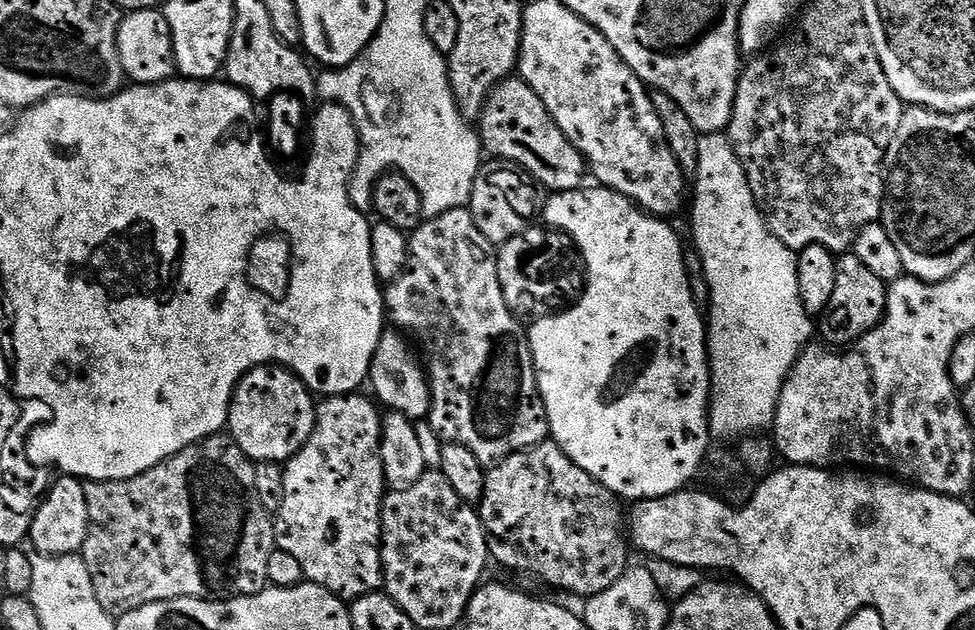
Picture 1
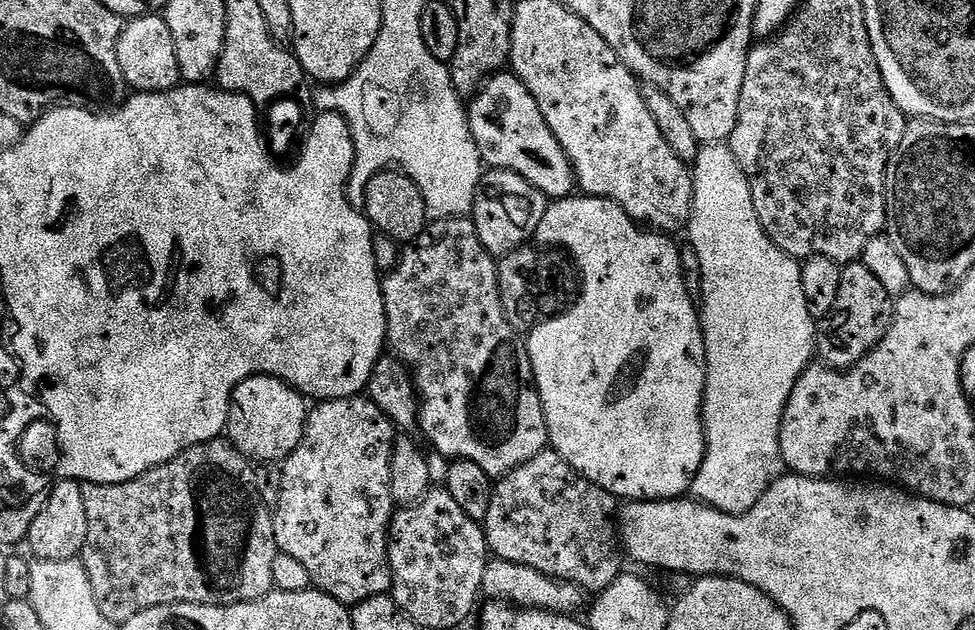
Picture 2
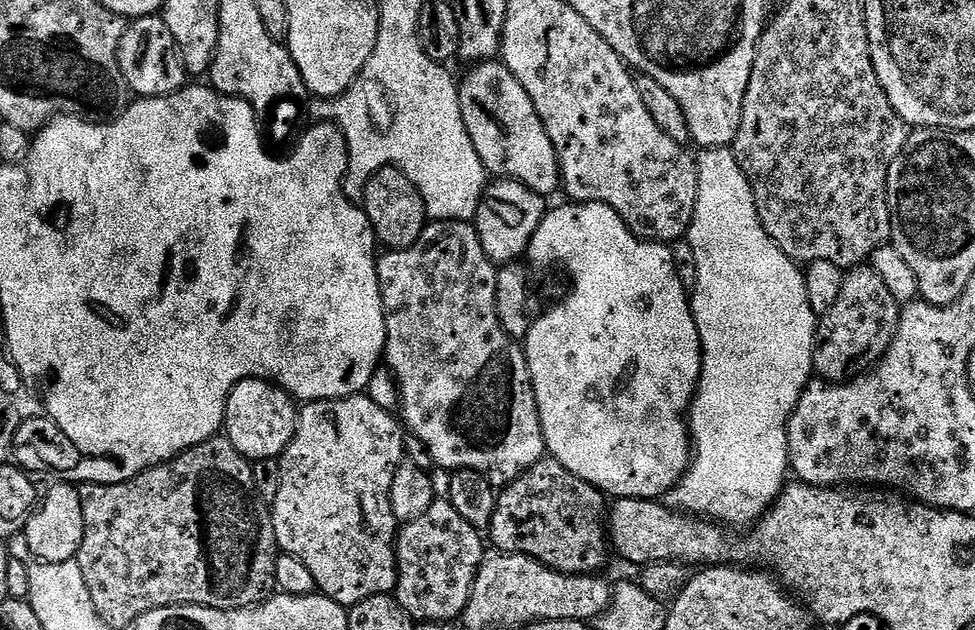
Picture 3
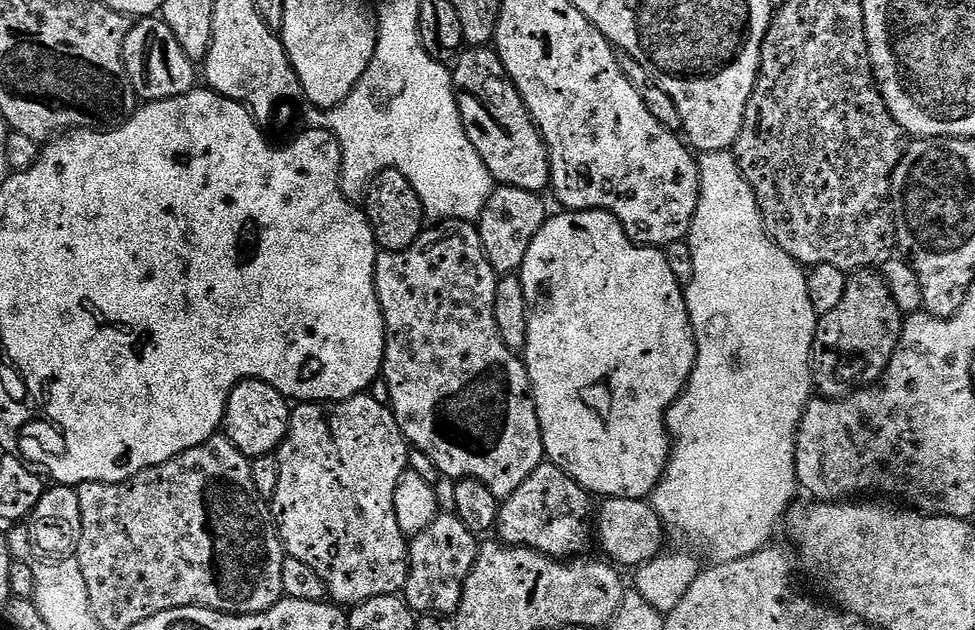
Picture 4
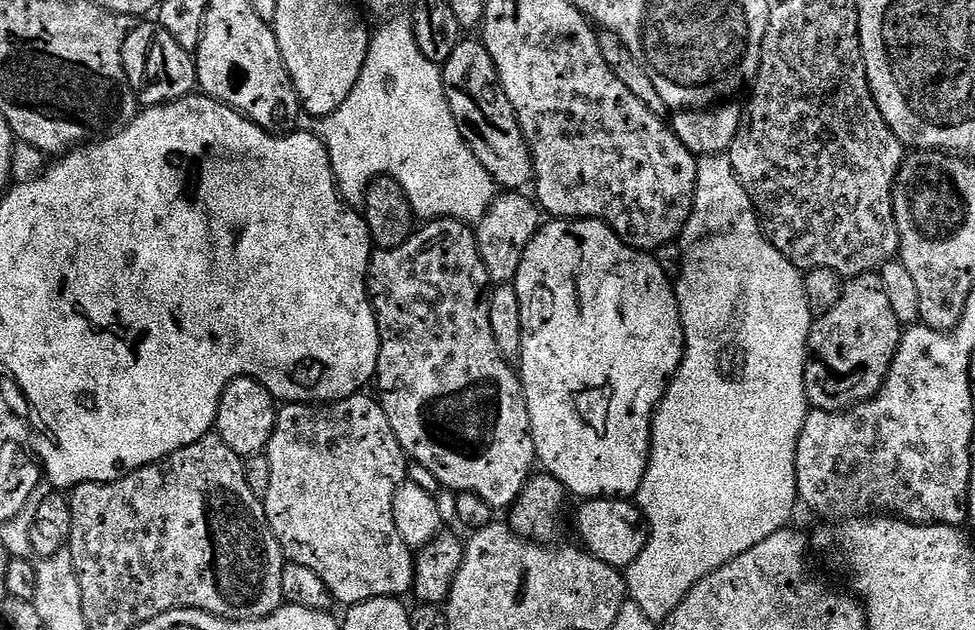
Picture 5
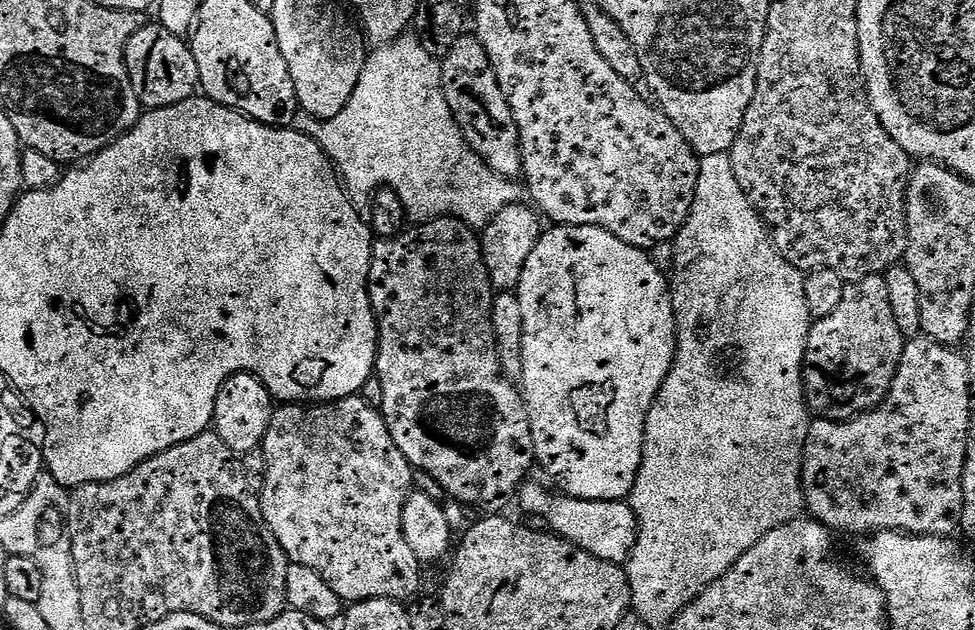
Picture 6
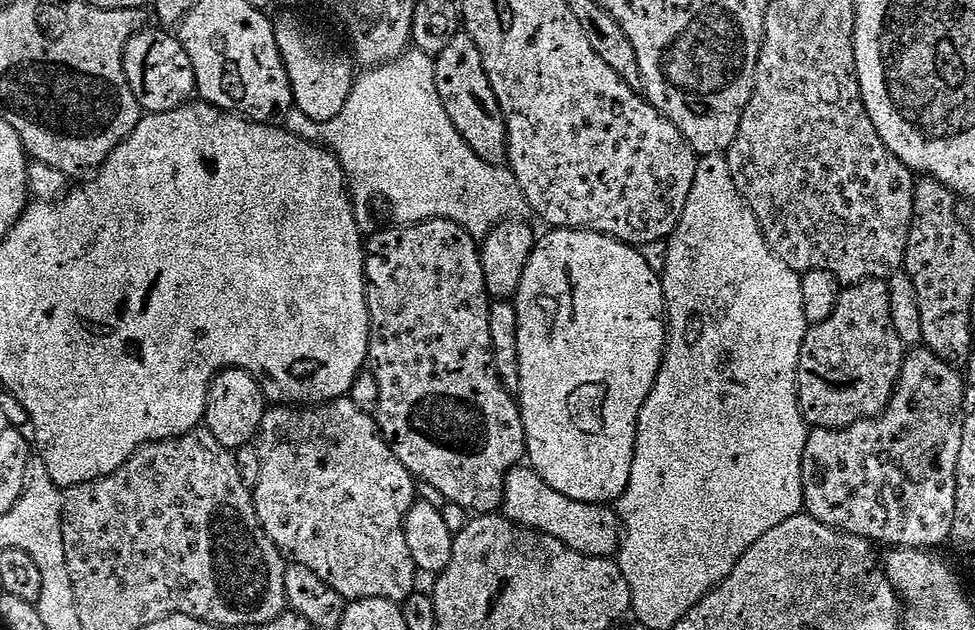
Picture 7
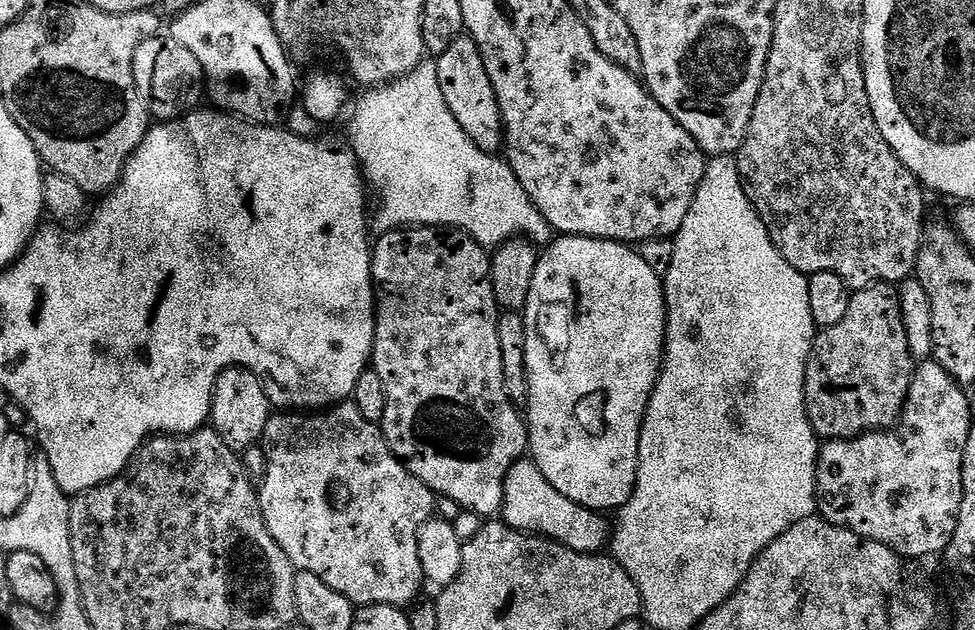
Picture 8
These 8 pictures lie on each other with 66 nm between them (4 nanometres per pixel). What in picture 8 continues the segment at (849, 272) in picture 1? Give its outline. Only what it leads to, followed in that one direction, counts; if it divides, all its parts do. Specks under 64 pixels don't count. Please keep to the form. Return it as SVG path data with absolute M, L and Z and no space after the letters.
M874 284L871 288L853 291L846 318L842 318L838 326L830 326L817 335L812 344L812 357L808 359L804 393L810 426L817 437L825 441L852 440L867 432L895 428L912 385L912 358L914 352L907 344L897 289L887 284Z

